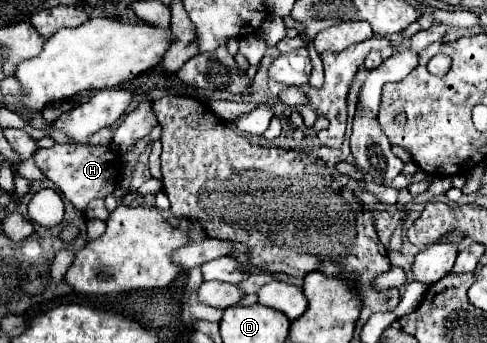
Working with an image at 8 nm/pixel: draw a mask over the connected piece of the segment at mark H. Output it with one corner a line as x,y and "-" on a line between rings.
58,145
50,149
38,149
34,153
34,161
38,169
62,191
62,195
80,211
88,207
92,199
106,197
116,189
120,157
112,147
102,145

